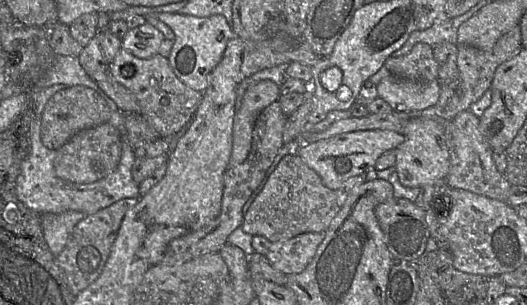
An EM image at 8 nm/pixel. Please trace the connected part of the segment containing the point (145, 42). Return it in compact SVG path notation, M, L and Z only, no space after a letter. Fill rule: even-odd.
M147 21L128 29L122 39L122 48L141 59L148 59L159 52L164 35Z

